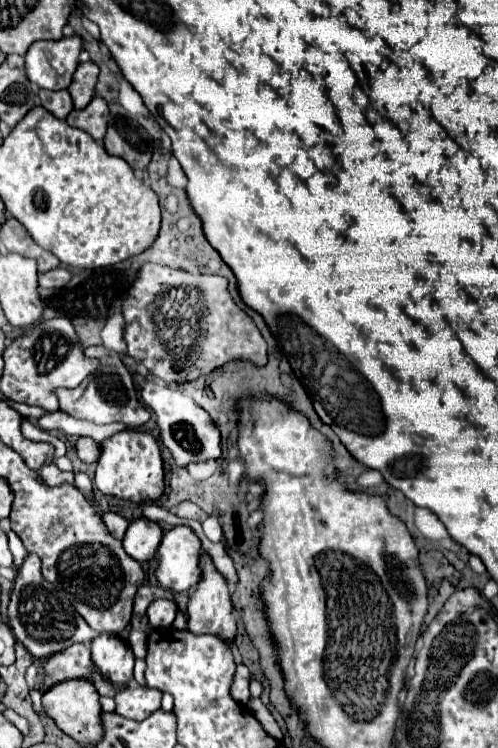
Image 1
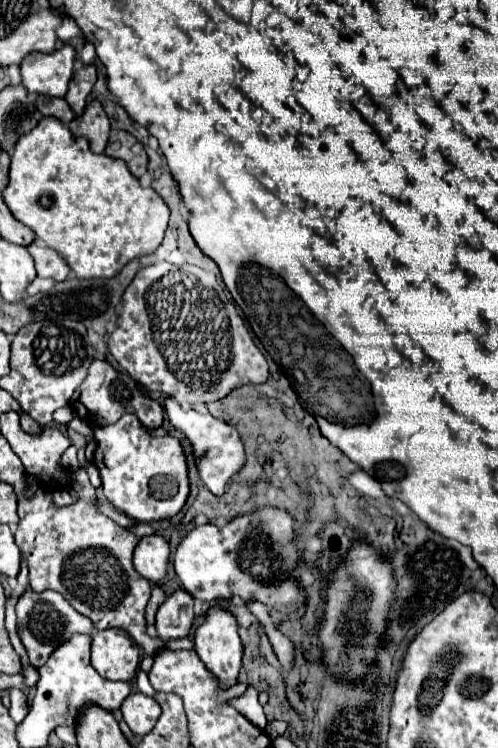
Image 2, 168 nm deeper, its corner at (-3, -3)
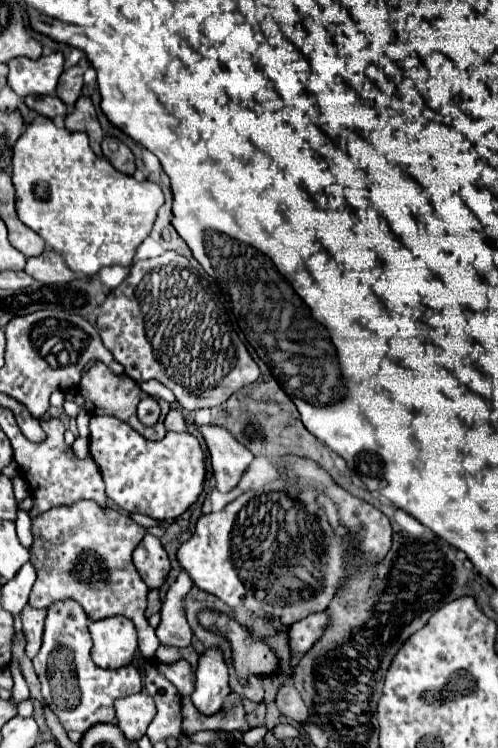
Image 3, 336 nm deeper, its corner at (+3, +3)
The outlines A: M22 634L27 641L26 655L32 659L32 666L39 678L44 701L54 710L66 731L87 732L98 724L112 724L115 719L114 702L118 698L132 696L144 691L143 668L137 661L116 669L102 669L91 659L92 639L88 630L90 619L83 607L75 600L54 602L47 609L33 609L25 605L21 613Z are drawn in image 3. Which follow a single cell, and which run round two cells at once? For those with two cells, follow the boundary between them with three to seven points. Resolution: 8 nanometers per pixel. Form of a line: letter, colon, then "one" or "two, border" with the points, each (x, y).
A: two, border (46, 609), (40, 647), (32, 659)

